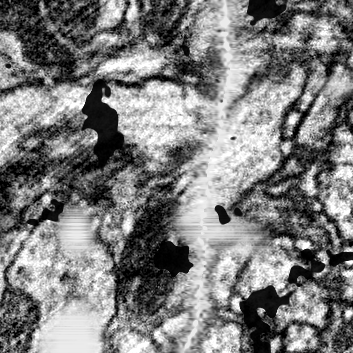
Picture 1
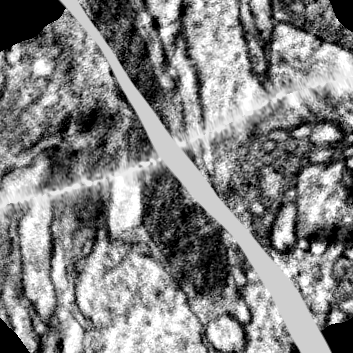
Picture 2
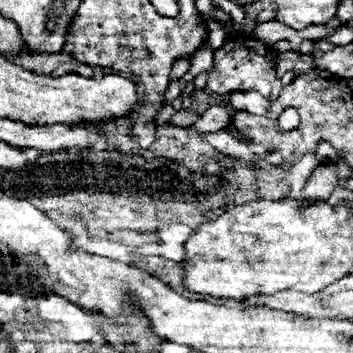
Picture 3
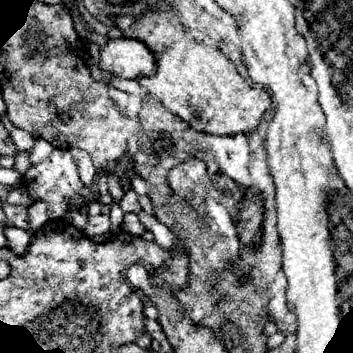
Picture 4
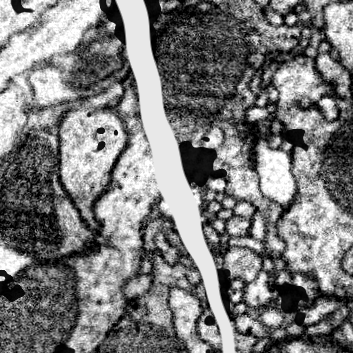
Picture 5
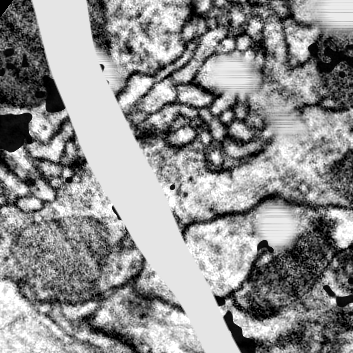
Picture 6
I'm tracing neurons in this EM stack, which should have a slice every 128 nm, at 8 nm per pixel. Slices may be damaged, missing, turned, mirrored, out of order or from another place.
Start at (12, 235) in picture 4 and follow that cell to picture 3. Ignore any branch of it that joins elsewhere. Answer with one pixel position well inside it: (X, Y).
(205, 5)

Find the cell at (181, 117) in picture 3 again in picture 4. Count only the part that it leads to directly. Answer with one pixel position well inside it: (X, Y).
(164, 238)

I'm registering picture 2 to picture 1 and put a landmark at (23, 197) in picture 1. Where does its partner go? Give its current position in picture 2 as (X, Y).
(57, 281)

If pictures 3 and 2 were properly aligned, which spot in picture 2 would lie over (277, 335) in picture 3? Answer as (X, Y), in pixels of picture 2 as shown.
(53, 321)

